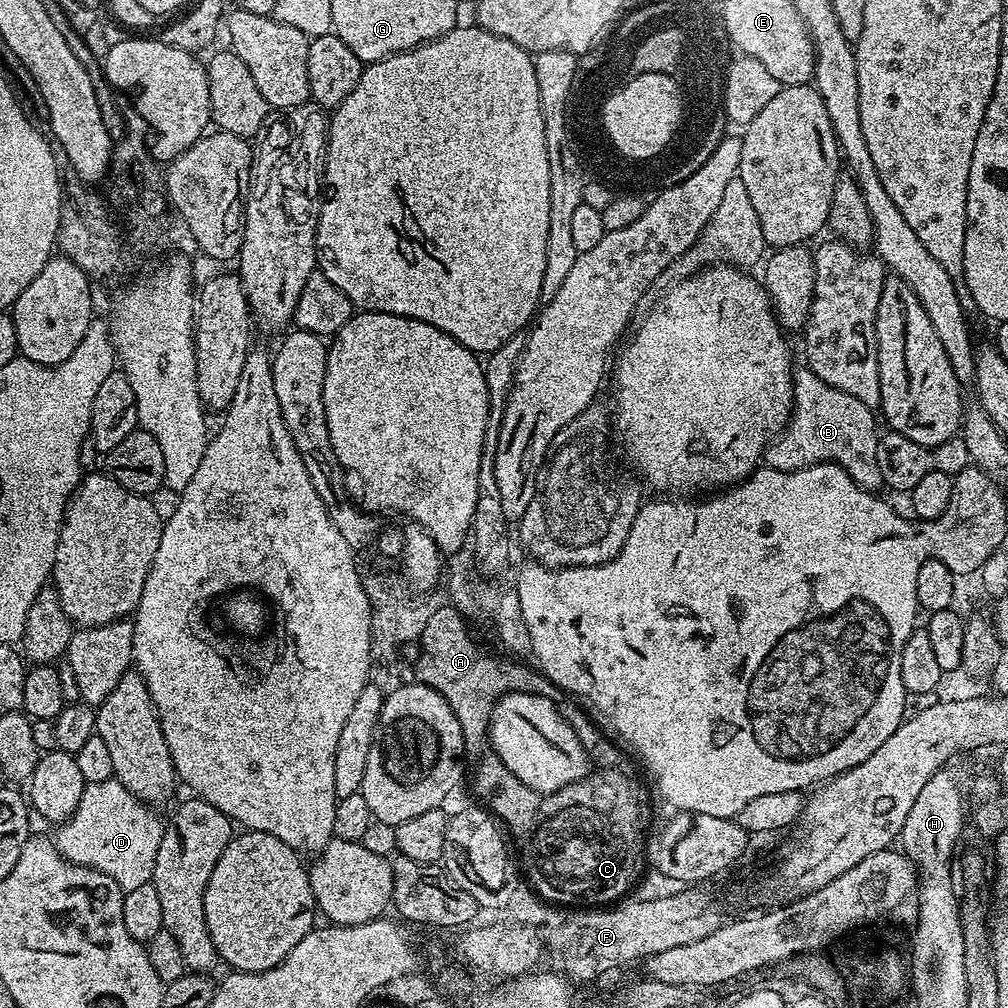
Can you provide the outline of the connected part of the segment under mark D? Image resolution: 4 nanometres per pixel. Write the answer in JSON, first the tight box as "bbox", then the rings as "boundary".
{"bbox":[54,778,166,892],"boundary":[[[115,778],[85,784],[82,802],[78,802],[78,808],[74,810],[72,817],[55,829],[54,843],[57,850],[72,864],[102,870],[102,874],[114,878],[114,882],[118,882],[120,888],[129,892],[134,890],[134,886],[149,883],[152,878],[154,858],[158,858],[158,846],[162,842],[166,827],[165,821],[163,819],[160,821],[160,816],[155,810],[157,811],[155,807],[149,806],[140,797],[135,796]]]}

